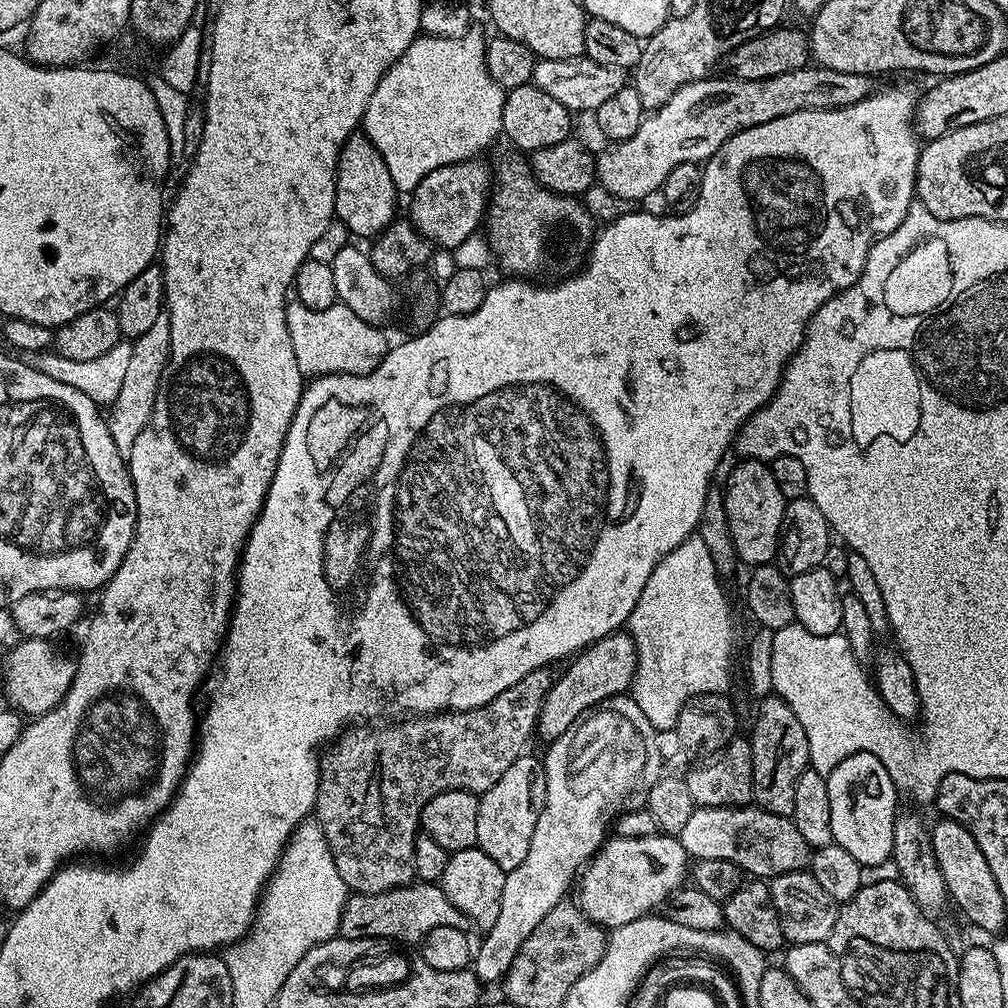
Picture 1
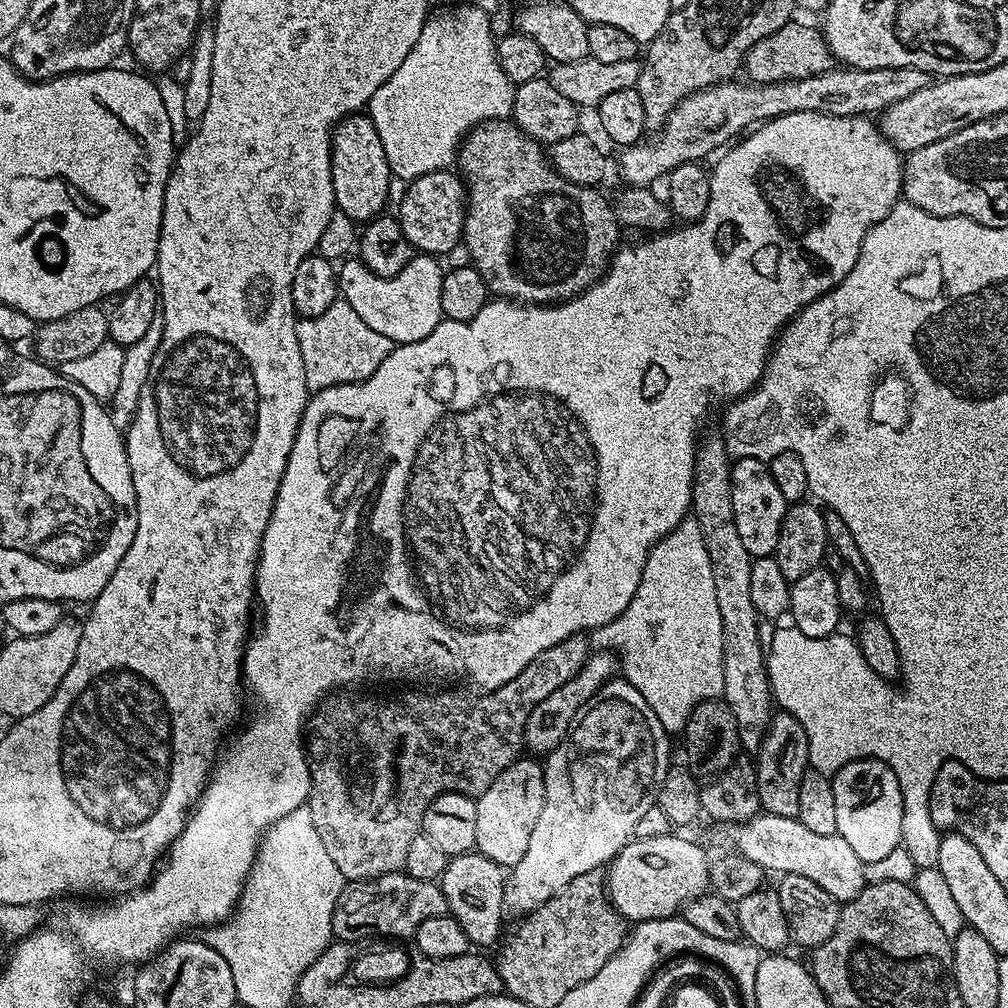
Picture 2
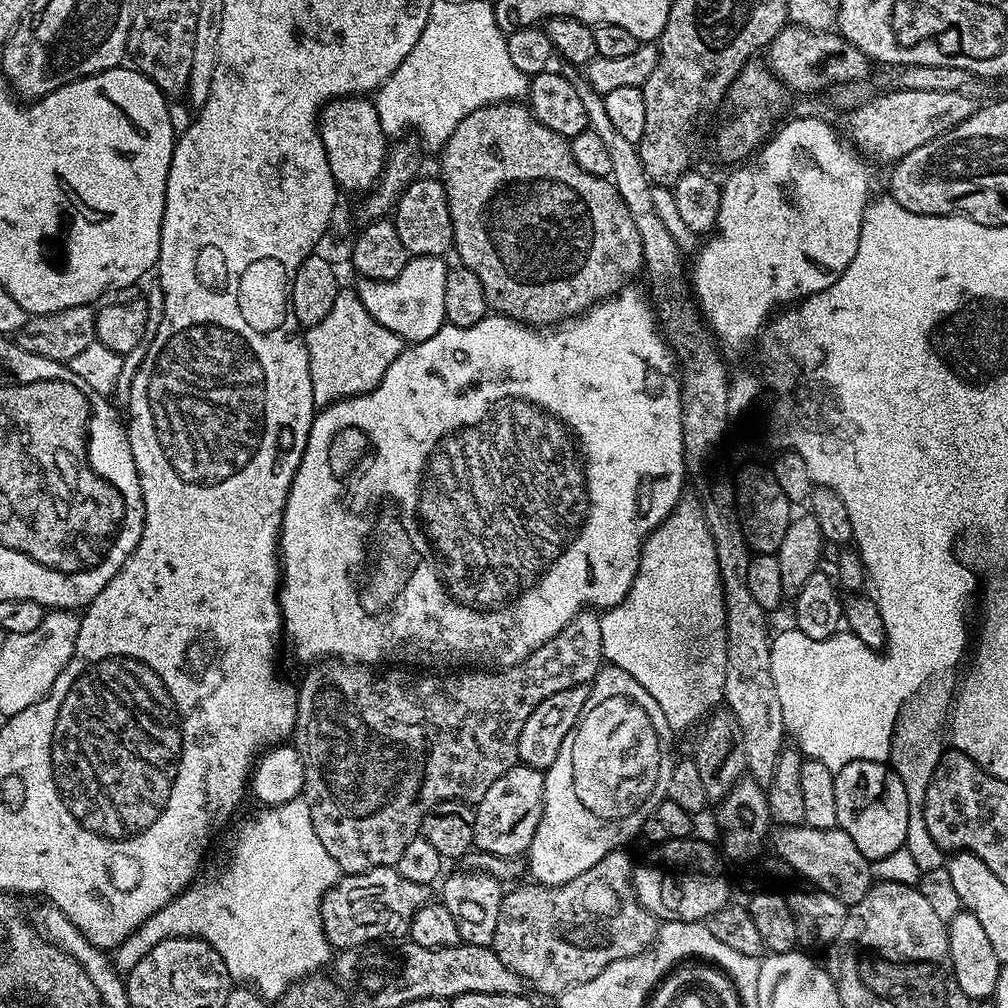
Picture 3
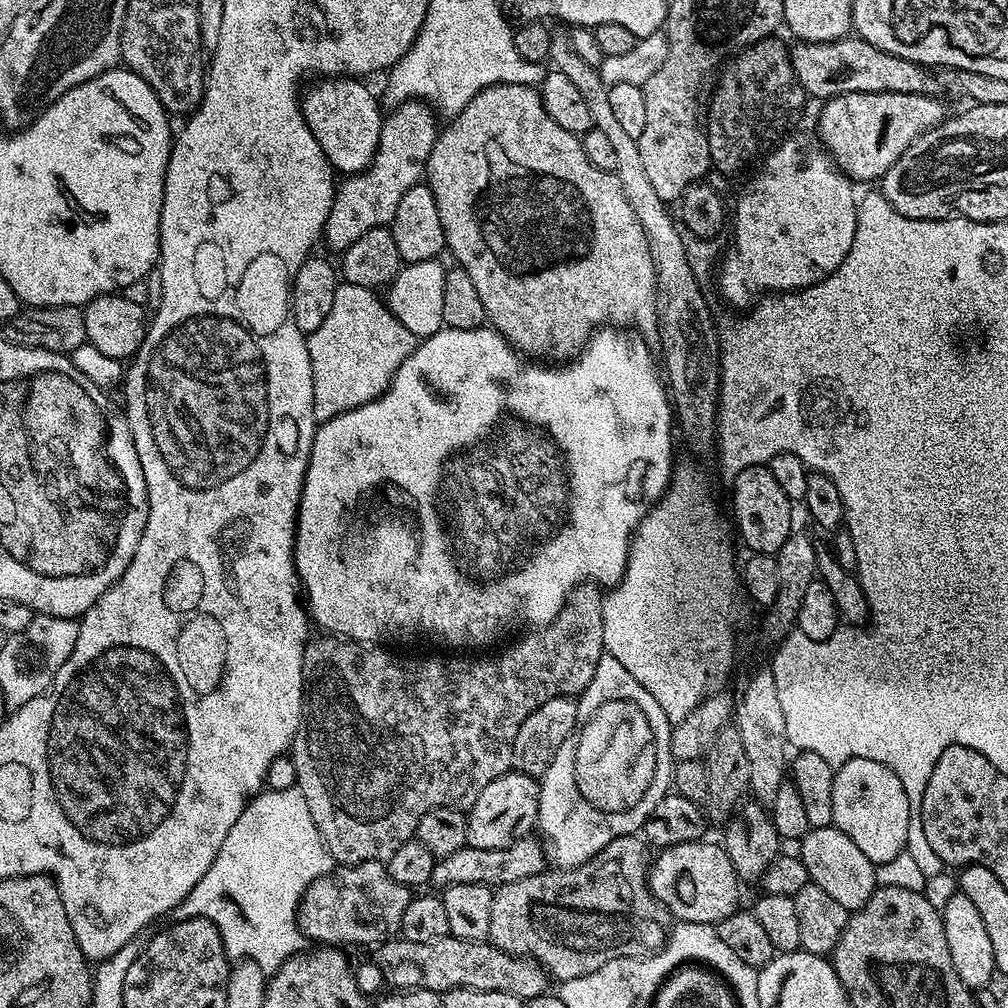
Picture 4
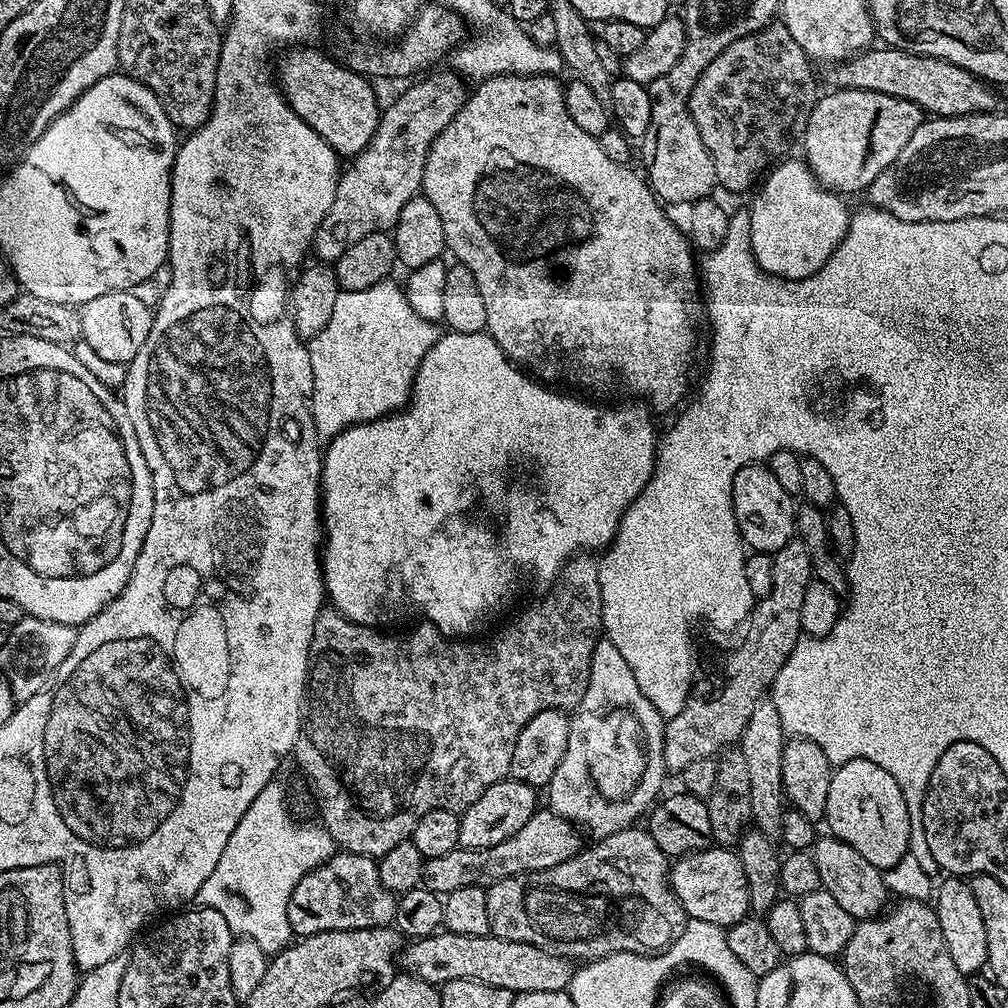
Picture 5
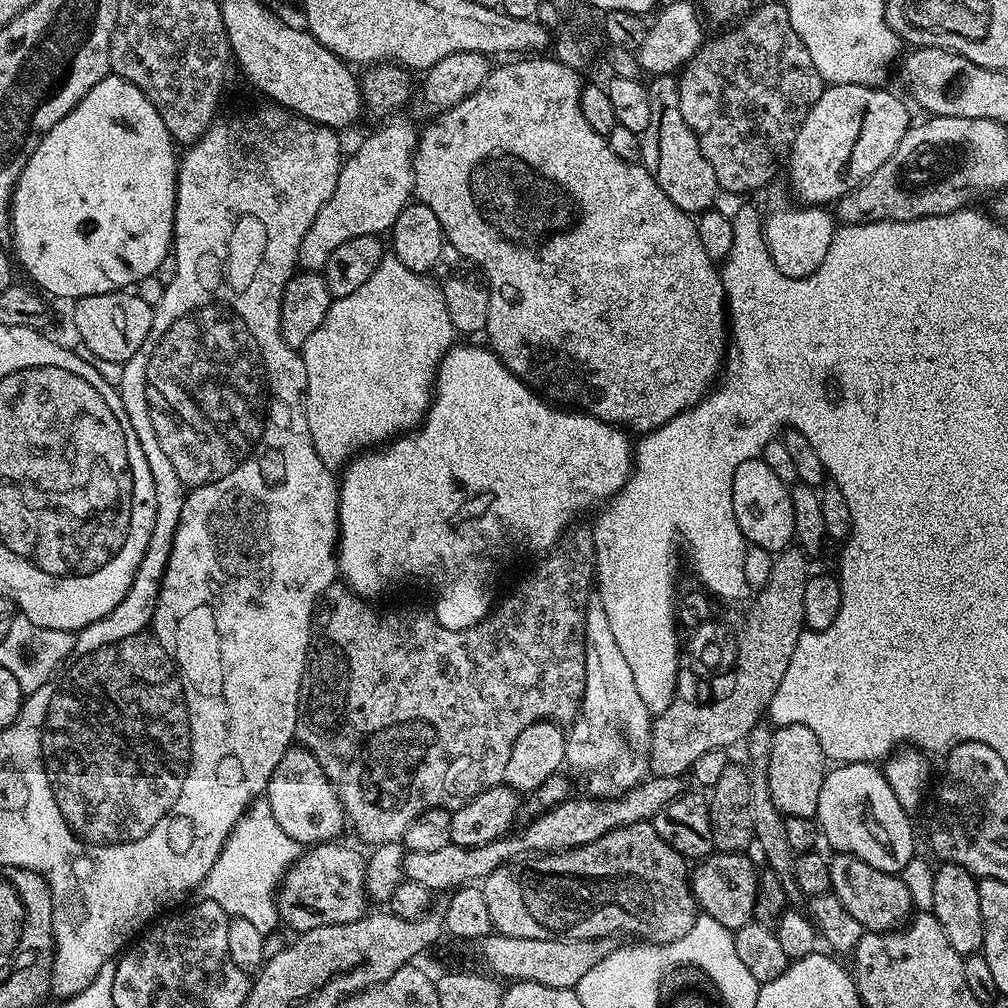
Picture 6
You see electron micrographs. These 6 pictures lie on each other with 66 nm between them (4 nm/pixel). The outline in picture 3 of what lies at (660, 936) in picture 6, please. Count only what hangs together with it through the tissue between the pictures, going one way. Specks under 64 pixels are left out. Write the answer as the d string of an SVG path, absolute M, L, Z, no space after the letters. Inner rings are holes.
M617 850L606 854L598 866L590 866L586 874L578 874L578 878L565 884L527 882L516 886L521 888L513 892L505 891L502 906L498 910L498 926L494 929L490 945L498 958L502 958L502 966L510 966L510 970L514 970L514 974L518 974L527 987L529 984L544 996L558 998L566 990L582 982L590 982L590 978L602 974L610 962L618 962L645 951L656 939L658 921L636 900L636 893L632 890L634 860L626 853Z

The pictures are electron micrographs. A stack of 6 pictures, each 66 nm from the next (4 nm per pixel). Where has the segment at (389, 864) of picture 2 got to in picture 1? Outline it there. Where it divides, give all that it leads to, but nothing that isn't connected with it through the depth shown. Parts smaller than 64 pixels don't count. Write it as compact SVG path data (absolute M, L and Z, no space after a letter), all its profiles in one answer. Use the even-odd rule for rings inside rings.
M539 668L530 674L526 674L526 678L522 678L522 682L514 682L514 686L510 690L498 694L498 698L494 698L490 703L481 708L471 708L465 712L447 711L426 716L417 716L415 718L404 718L399 722L389 723L392 724L389 728L356 726L351 730L341 732L336 737L331 747L320 756L320 785L318 786L318 794L316 795L314 819L316 823L322 826L322 830L326 834L326 842L334 854L334 866L338 866L338 874L342 874L342 882L346 882L349 890L356 894L361 892L378 894L391 888L402 888L405 884L413 883L416 875L416 871L414 870L414 842L420 828L420 811L424 809L426 802L430 802L430 798L434 798L443 792L462 790L463 792L482 794L486 790L490 790L490 786L494 786L494 782L498 782L498 778L502 778L502 774L506 774L506 770L510 770L510 766L514 766L516 759L519 756L525 755L527 748L524 747L527 746L528 739L534 736L536 719L540 713L542 702L552 688L554 676L553 673L550 673L551 671L548 668Z

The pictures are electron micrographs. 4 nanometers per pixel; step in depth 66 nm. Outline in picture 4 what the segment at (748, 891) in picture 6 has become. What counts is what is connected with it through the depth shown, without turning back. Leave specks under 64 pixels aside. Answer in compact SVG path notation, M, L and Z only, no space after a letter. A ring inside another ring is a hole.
M707 839L694 842L682 842L678 846L661 848L655 853L648 870L648 888L664 906L669 917L685 924L720 924L722 918L730 918L741 907L740 888L742 881L734 870L734 862L726 854L726 850L719 843L708 844Z

